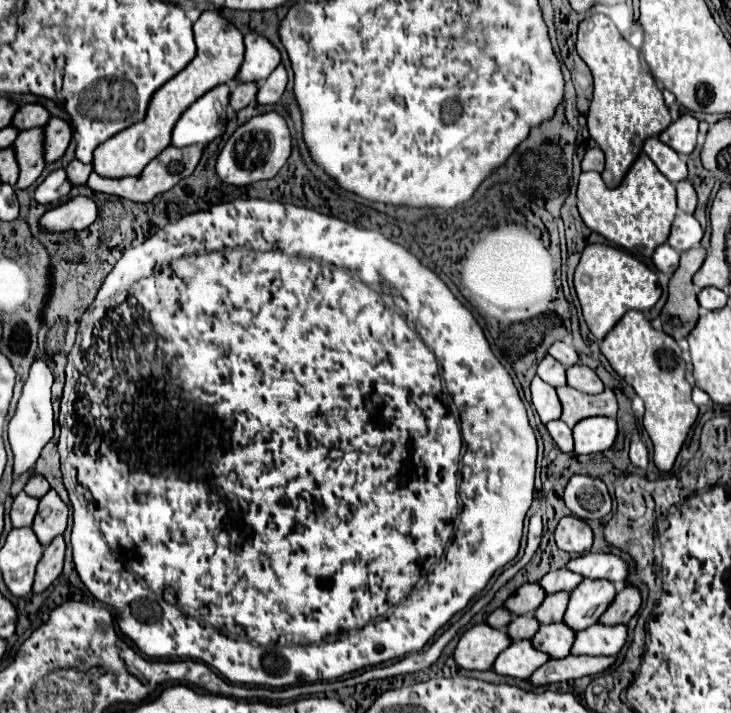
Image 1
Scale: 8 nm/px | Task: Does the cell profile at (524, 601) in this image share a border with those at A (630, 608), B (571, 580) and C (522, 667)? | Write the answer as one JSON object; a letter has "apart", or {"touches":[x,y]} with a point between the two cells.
{"A":"apart","B":{"touches":[542,588]},"C":"apart"}

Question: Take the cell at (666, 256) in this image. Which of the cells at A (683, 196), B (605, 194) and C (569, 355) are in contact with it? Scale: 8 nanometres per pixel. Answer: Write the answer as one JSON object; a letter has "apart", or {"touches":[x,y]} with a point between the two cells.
{"A":"apart","B":{"touches":[657,247]},"C":"apart"}

